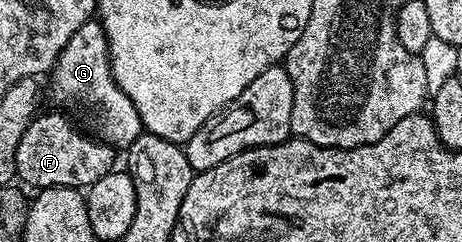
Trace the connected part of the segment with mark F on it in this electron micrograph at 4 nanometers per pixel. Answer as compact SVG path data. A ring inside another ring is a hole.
M41 112L33 117L32 122L26 127L22 140L17 144L16 177L24 180L28 185L33 185L33 190L36 191L50 187L83 190L98 183L102 175L113 172L115 165L112 164L118 157L117 150L104 141L93 139L83 128L80 130L64 114L67 112L56 112L60 113Z

